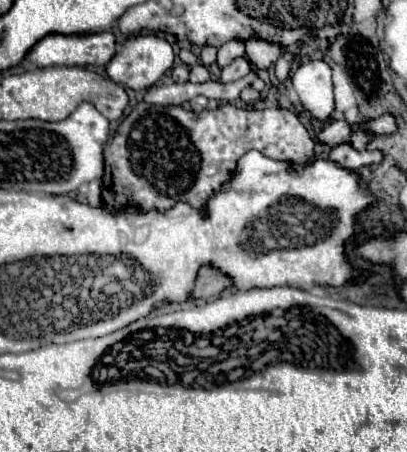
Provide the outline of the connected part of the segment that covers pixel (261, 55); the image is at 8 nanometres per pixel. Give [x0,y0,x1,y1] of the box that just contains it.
[245,39,281,69]

